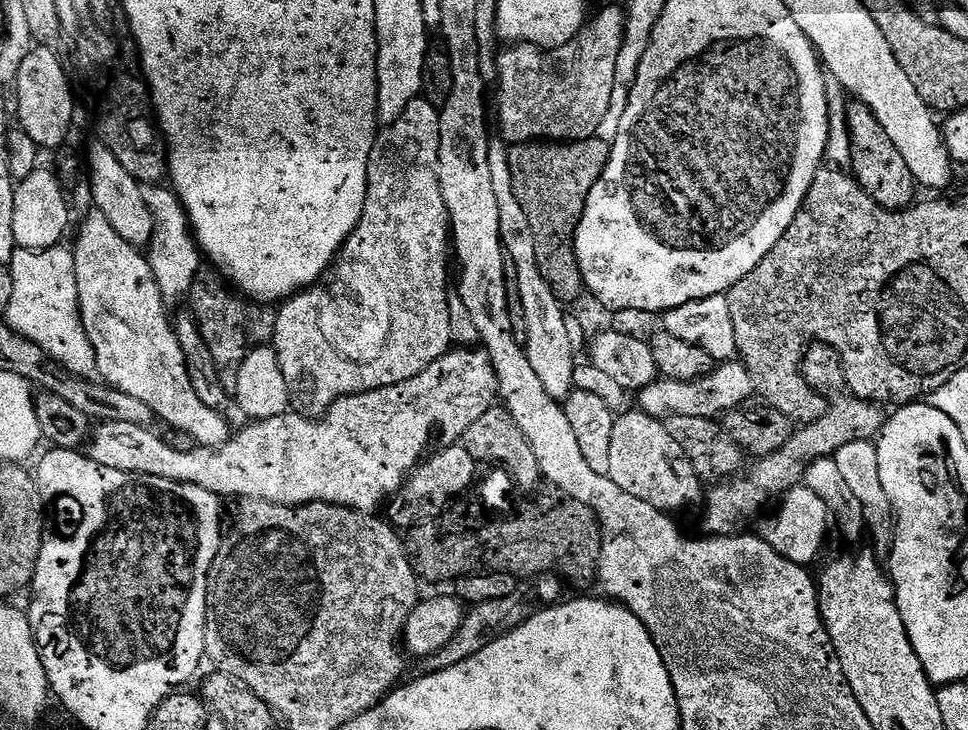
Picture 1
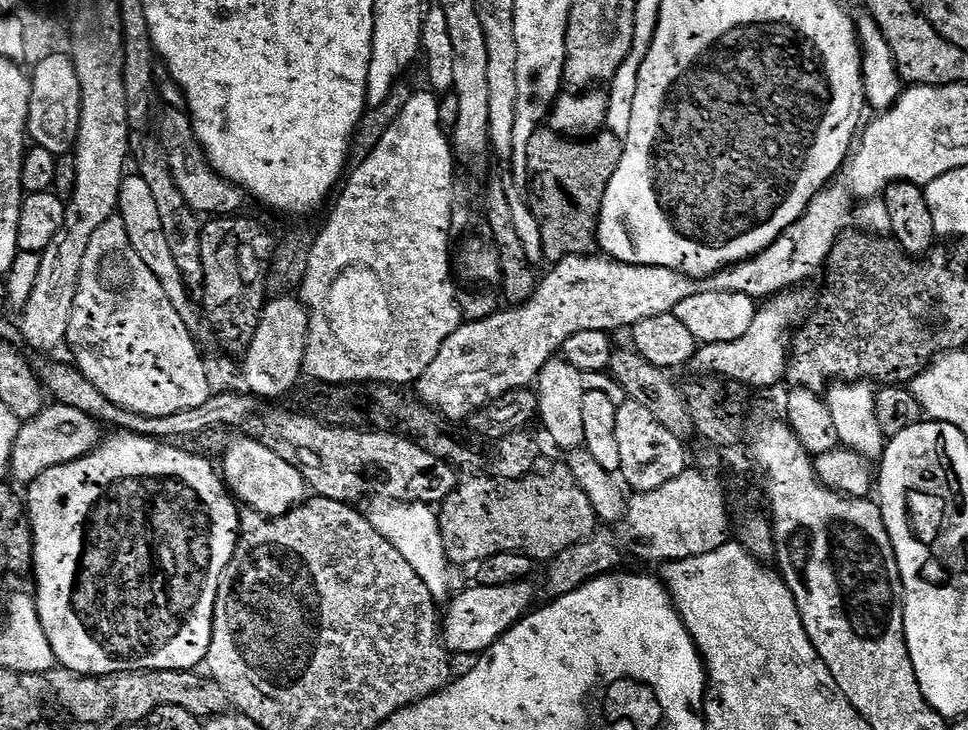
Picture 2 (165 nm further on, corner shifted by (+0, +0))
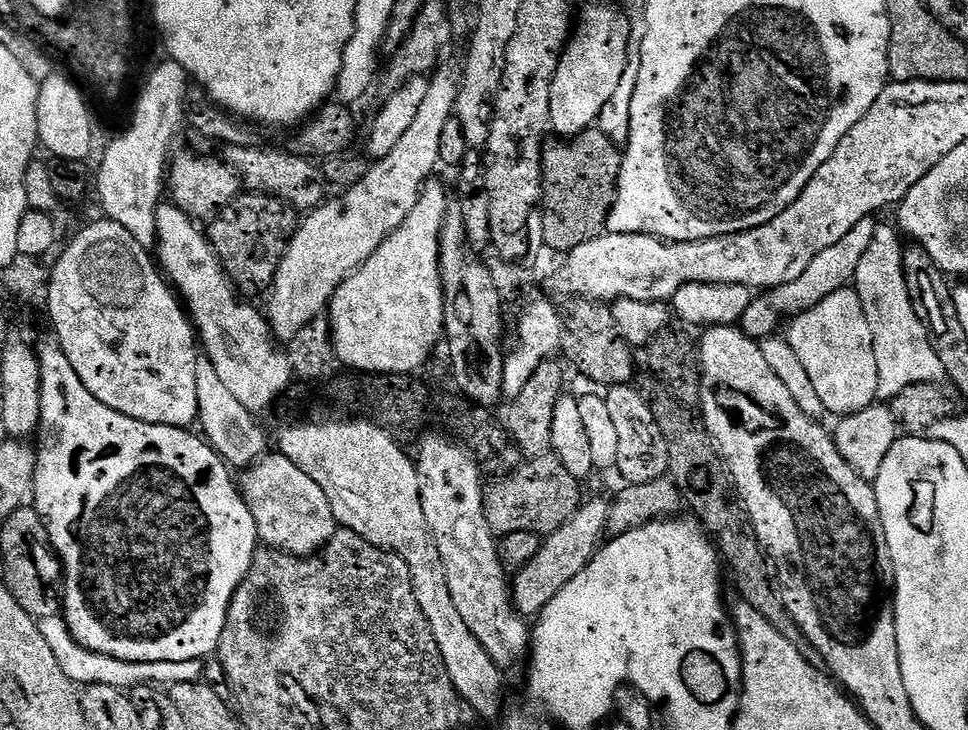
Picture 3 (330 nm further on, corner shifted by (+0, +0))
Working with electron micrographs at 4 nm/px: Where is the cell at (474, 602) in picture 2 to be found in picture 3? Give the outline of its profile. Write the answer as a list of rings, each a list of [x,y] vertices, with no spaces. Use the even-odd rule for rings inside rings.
[[[607,499],[592,500],[589,504],[588,501],[581,503],[578,511],[565,524],[558,526],[558,530],[554,530],[549,536],[543,537],[538,554],[530,558],[530,562],[522,571],[515,573],[510,584],[512,603],[521,616],[525,618],[539,616],[540,611],[550,602],[550,598],[554,598],[554,594],[558,594],[558,590],[562,590],[566,582],[582,574],[584,567],[596,555],[602,542],[600,538],[603,535],[605,537],[608,526],[608,506]]]

